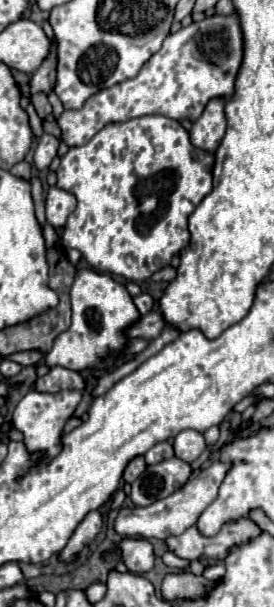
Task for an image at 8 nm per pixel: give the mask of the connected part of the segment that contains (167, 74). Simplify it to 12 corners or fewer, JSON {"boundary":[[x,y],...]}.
{"boundary":[[238,16],[170,34],[136,78],[56,120],[82,146],[108,122],[194,120],[234,92]]}

